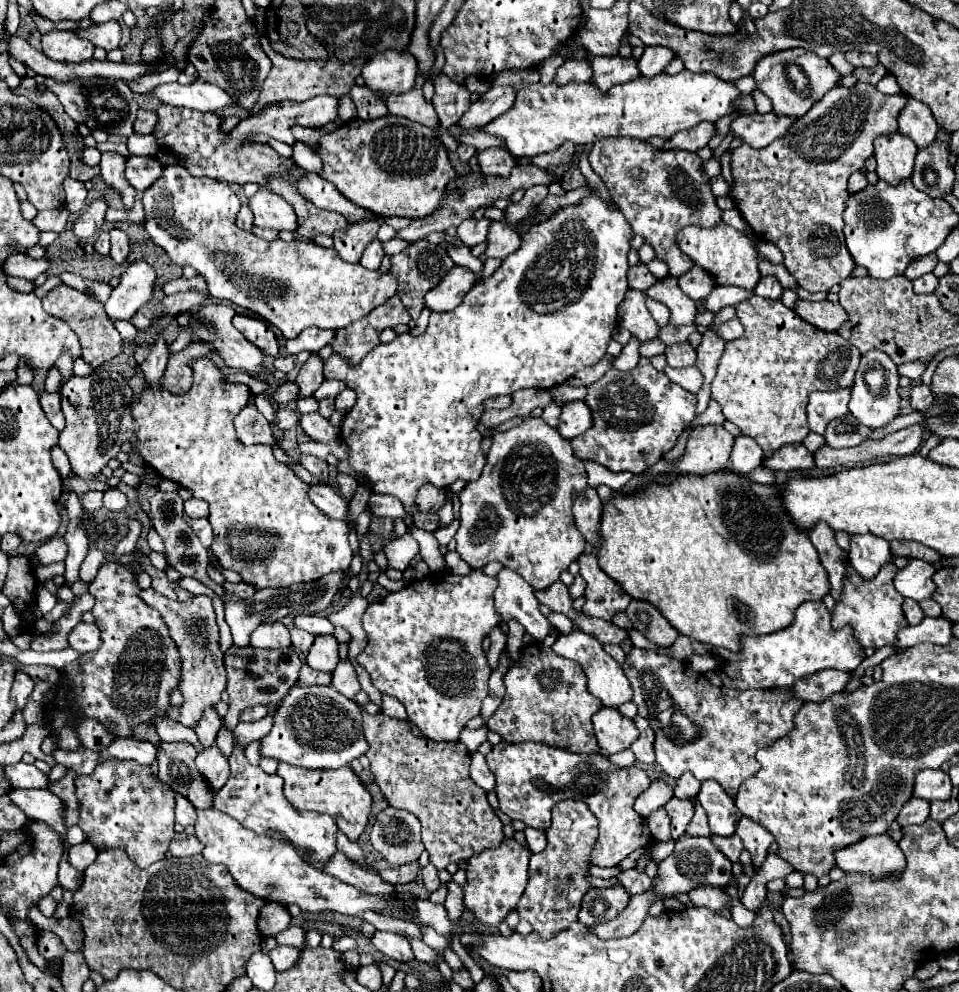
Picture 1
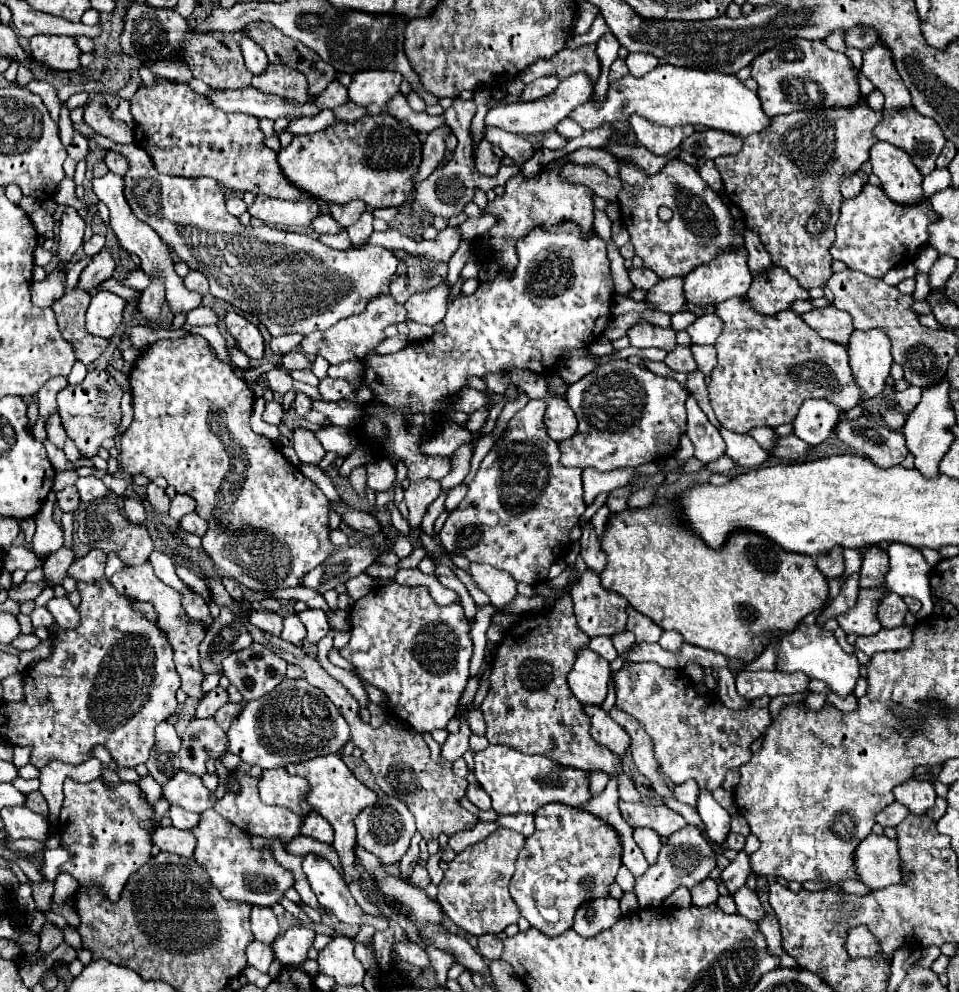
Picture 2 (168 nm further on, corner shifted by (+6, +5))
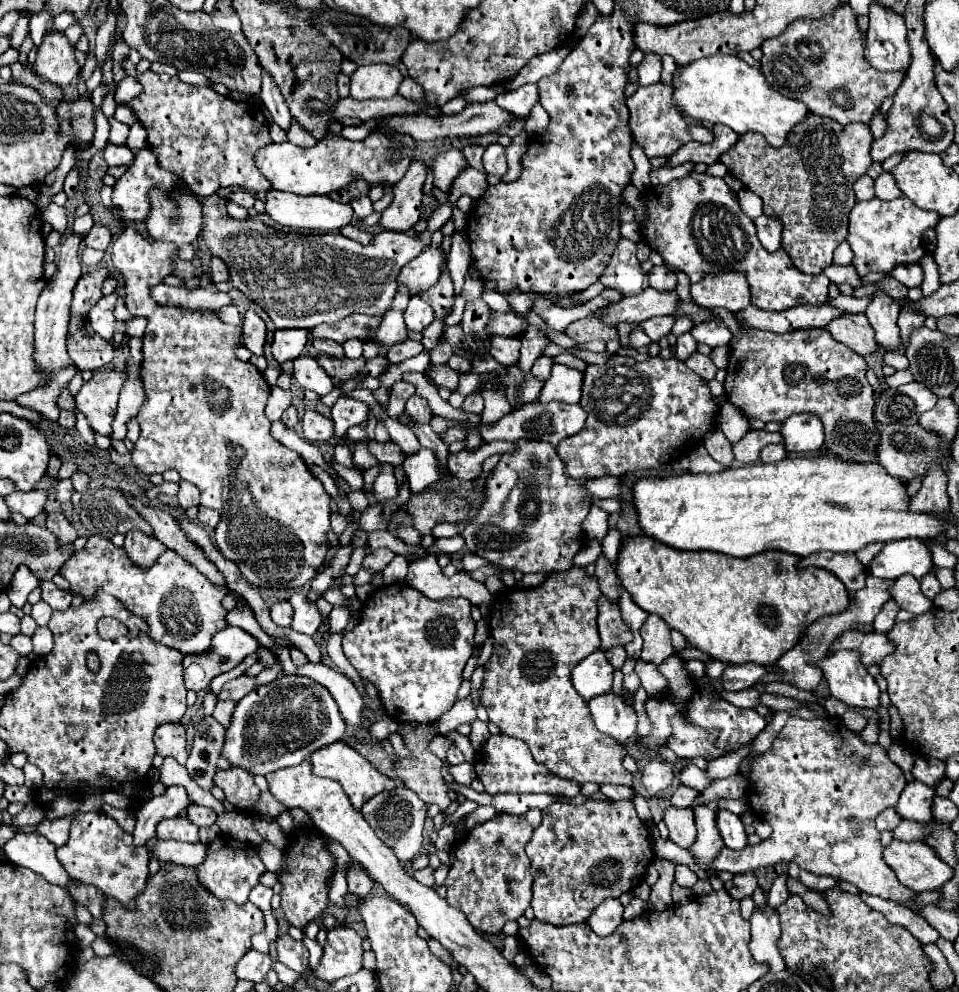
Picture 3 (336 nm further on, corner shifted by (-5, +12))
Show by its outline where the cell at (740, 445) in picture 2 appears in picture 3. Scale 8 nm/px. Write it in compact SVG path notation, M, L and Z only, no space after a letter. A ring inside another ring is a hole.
M767 445L761 451L761 461L763 463L779 463L783 459L787 459L787 451L785 451L783 445Z

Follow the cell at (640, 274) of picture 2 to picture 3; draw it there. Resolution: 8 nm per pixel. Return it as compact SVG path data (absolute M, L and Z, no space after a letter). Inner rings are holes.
M665 265L653 267L653 271L649 273L649 285L657 291L673 291L677 285L677 277Z

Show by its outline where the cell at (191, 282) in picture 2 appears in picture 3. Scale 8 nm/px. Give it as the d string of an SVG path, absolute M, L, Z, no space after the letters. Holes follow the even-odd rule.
M213 257L211 259L211 281L213 283L221 283L221 281L229 281L229 269L223 263L223 259Z

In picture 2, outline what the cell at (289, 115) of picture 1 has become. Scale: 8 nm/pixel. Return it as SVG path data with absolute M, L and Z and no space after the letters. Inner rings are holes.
M332 82L324 92L314 96L312 102L318 108L336 108L336 106L340 106L346 100L346 96L348 96L348 90L340 82Z

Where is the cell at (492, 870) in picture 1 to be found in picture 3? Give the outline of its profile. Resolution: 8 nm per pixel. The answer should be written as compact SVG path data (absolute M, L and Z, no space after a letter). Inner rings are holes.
M497 813L493 819L467 831L455 845L455 863L445 879L447 903L465 913L467 921L481 933L501 933L507 921L519 919L531 905L531 871L525 845L531 841L533 827L525 817Z

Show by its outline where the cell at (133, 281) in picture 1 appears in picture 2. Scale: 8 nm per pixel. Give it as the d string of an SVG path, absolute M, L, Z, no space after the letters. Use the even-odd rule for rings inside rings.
M98 292L92 296L86 312L86 330L94 336L112 338L124 318L126 300L112 292Z

